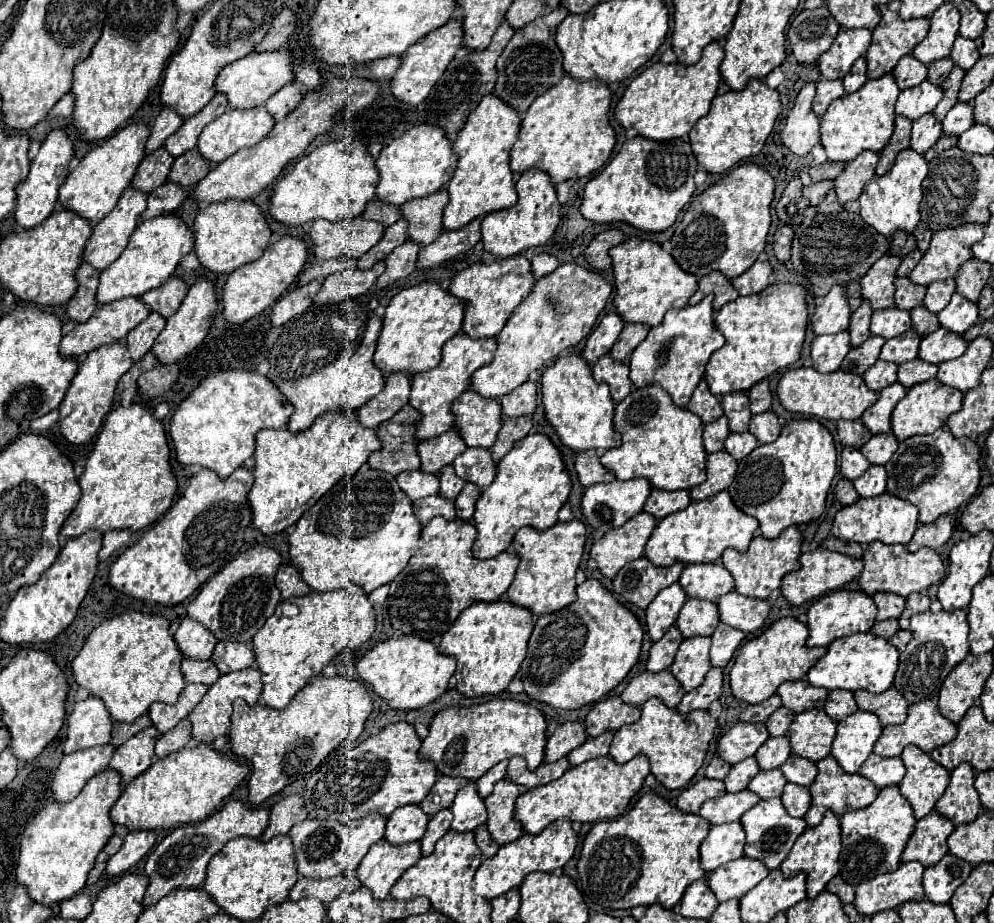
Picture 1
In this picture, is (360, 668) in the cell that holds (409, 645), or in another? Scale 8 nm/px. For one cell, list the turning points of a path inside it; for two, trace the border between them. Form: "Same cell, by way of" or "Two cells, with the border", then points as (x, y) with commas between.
Same cell, by way of (409, 655), (372, 671)

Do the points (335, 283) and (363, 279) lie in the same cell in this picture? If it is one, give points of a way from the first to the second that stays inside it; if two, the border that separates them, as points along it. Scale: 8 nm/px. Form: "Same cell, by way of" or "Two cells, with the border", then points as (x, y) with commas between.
Same cell, by way of (355, 279)

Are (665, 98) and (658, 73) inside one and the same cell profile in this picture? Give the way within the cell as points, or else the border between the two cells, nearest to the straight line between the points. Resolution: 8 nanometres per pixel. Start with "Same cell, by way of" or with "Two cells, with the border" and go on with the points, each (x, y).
Same cell, by way of (661, 86)

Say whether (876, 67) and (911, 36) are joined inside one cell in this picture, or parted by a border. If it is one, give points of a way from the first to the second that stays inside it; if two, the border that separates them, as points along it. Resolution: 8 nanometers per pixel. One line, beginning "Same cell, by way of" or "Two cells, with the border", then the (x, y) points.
Same cell, by way of (911, 40)

